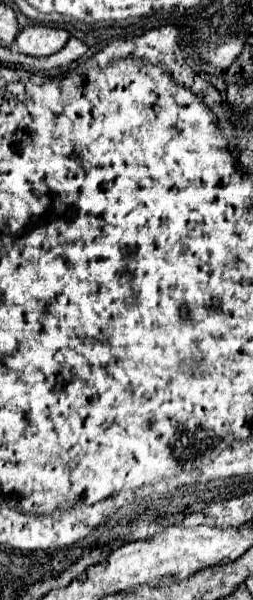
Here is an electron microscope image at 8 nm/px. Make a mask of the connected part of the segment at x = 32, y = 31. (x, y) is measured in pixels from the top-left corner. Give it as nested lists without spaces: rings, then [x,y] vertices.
[[[30,25],[22,29],[22,33],[16,39],[18,51],[32,55],[32,57],[44,57],[60,51],[70,39],[70,33],[56,27],[46,25]]]

